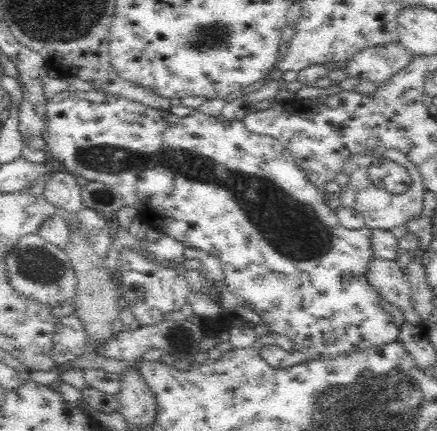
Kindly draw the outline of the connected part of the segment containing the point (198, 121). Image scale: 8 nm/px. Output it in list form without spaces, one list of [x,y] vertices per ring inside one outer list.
[[[58,85],[54,86],[47,96],[45,132],[41,134],[36,151],[55,165],[61,165],[64,172],[76,175],[83,183],[88,181],[104,182],[116,190],[121,195],[124,206],[128,208],[130,219],[135,228],[147,228],[145,232],[152,235],[155,235],[153,232],[161,230],[162,235],[178,240],[183,246],[213,253],[221,262],[227,290],[234,292],[239,299],[251,303],[253,310],[261,316],[261,322],[269,327],[270,333],[279,333],[291,338],[293,356],[275,350],[266,352],[265,357],[271,367],[276,369],[290,368],[299,362],[309,360],[309,358],[343,354],[349,350],[363,350],[363,348],[373,346],[373,344],[381,346],[385,342],[396,340],[397,326],[393,324],[391,316],[387,316],[387,313],[383,311],[379,305],[381,299],[365,278],[367,266],[374,260],[373,245],[371,245],[373,230],[365,224],[357,230],[343,228],[338,223],[333,211],[334,204],[329,204],[324,199],[322,190],[309,181],[301,168],[297,168],[293,155],[286,149],[284,143],[276,138],[249,131],[242,121],[228,120],[221,115],[208,116],[195,110],[191,116],[178,119],[167,110],[153,110],[150,106],[141,106],[136,100],[125,98],[125,96],[117,96],[93,88],[90,88],[89,91],[69,91],[66,86]]]

